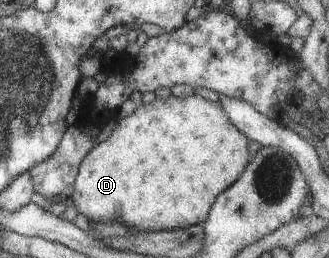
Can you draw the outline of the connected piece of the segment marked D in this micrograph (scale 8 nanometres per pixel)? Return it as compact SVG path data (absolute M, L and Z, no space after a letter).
M192 94L186 98L170 96L167 98L155 97L150 103L137 106L137 108L125 118L122 118L117 128L106 138L90 150L90 153L81 163L81 168L75 184L75 192L69 198L70 203L76 205L80 213L89 220L111 222L112 220L123 221L123 224L136 228L139 231L159 232L162 230L175 230L188 228L196 224L204 225L209 218L217 197L225 192L246 171L247 165L252 160L250 155L250 138L226 115L225 108L220 102L210 101Z

